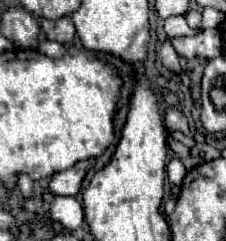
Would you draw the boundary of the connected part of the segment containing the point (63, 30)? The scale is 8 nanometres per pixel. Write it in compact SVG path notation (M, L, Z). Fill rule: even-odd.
M60 17L56 21L50 21L50 19L42 19L40 23L42 31L46 33L46 37L50 41L58 41L62 45L68 45L72 43L74 35L76 35L76 29L74 29L74 23L70 17Z

